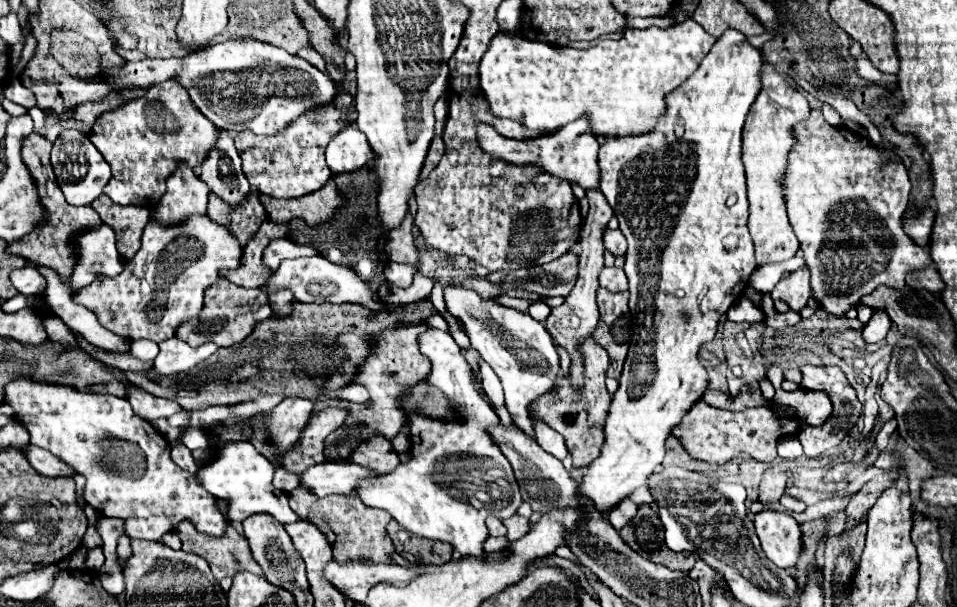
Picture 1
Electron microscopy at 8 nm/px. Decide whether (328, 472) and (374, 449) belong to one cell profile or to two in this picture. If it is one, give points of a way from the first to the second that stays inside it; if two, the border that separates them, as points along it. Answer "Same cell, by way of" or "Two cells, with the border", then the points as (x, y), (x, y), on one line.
Two cells, with the border (347, 460), (347, 462), (360, 464), (364, 467), (371, 467), (373, 470), (376, 470), (378, 471), (378, 473), (381, 474)

